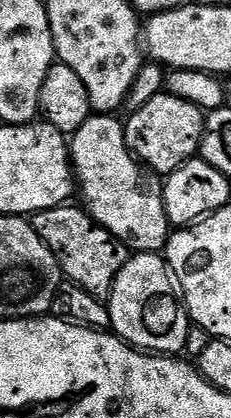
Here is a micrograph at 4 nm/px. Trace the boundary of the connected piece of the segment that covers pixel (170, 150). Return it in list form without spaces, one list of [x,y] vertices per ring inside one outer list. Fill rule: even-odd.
[[[163,93],[152,97],[139,111],[130,111],[128,117],[130,120],[124,123],[128,149],[155,176],[170,175],[199,154],[206,115],[192,101],[180,101],[180,97]]]

